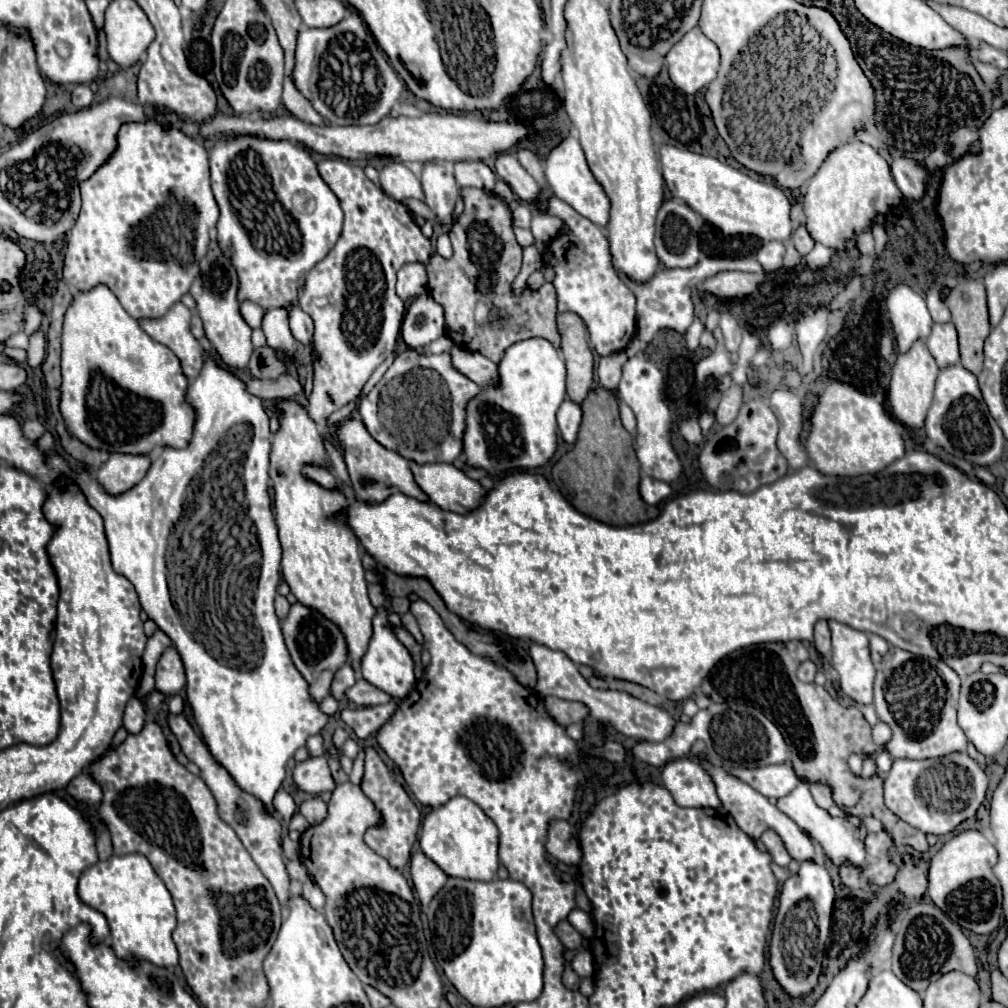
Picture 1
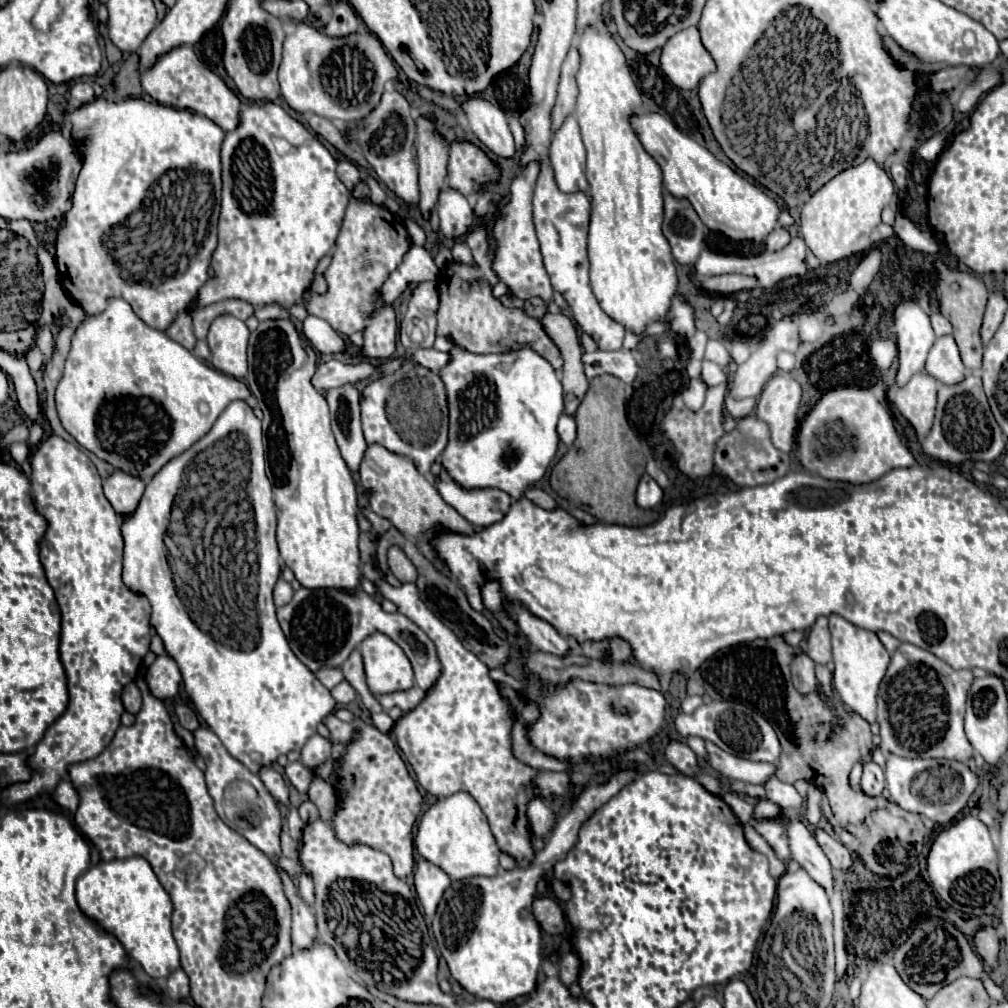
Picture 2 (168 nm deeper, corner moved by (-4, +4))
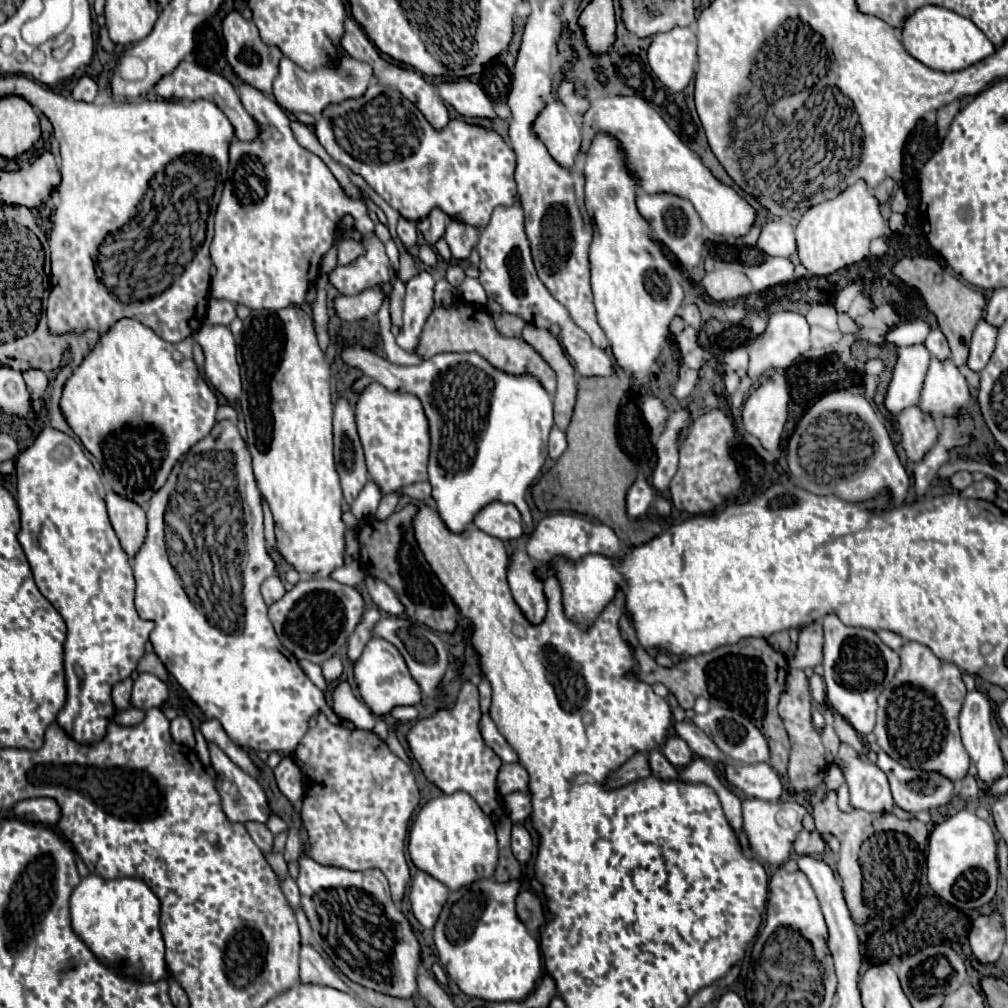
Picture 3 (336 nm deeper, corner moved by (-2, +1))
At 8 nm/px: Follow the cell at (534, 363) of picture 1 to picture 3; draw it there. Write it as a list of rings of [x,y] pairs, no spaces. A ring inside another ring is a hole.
[[[360,343],[344,345],[340,349],[340,357],[346,365],[360,369],[366,377],[376,379],[384,387],[392,391],[410,391],[422,399],[432,437],[428,463],[432,497],[440,517],[450,531],[464,531],[472,523],[474,515],[490,501],[516,505],[526,529],[532,531],[532,515],[526,505],[526,491],[538,477],[548,457],[548,433],[554,425],[552,397],[532,373],[512,375],[500,371],[478,353],[438,353],[422,361],[418,367],[400,367],[382,359]]]

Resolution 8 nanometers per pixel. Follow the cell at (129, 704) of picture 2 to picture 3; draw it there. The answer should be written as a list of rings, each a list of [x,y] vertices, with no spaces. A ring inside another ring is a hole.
[[[124,679],[122,683],[116,683],[116,685],[114,685],[112,699],[114,699],[116,709],[120,709],[120,711],[130,709],[130,707],[132,707],[130,697],[132,697],[132,679]]]

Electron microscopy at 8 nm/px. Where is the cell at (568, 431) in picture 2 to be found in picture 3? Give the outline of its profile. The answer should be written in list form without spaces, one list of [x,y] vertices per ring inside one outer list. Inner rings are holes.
[[[552,427],[552,431],[550,431],[550,445],[548,445],[548,447],[550,447],[550,449],[548,449],[548,455],[550,455],[552,459],[558,459],[558,457],[566,451],[566,447],[568,447],[566,433],[560,431],[558,427]]]

